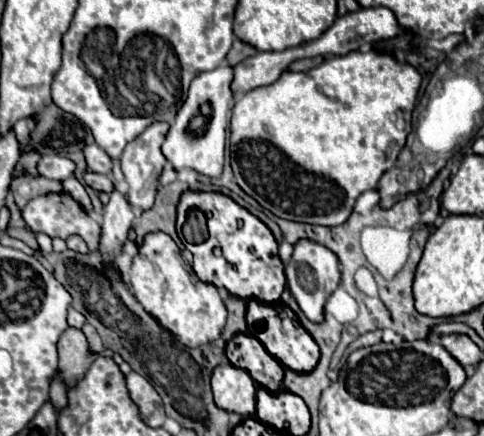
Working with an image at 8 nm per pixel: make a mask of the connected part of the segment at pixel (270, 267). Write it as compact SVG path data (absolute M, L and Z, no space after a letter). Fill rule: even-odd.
M186 191L180 197L177 207L176 230L182 238L182 226L186 221L186 215L190 211L202 211L208 219L208 241L200 245L186 245L186 249L194 255L192 267L196 275L204 283L212 283L214 287L224 287L232 297L236 299L256 299L262 303L278 303L284 289L286 289L286 277L284 277L284 263L278 257L278 243L272 237L270 229L252 213L248 213L238 203L220 195L220 193L198 193L198 191ZM214 249L220 249L220 255L214 255Z

